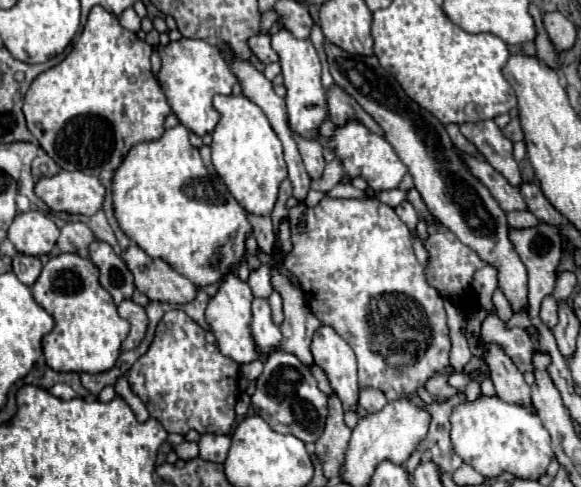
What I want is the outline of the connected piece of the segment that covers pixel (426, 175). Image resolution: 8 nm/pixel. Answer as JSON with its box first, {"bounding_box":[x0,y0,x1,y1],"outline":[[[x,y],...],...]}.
{"bounding_box":[324,41,528,311],"outline":[[[324,41],[324,51],[336,85],[344,87],[344,91],[348,91],[348,95],[352,95],[356,103],[386,131],[386,139],[396,149],[400,161],[408,167],[414,187],[420,191],[432,215],[464,245],[476,251],[486,265],[492,265],[498,271],[498,289],[510,301],[512,311],[528,311],[528,271],[508,239],[506,213],[500,209],[496,199],[492,199],[488,189],[472,177],[444,125],[432,113],[408,99],[400,83],[380,67],[374,55],[350,55],[328,41]]]}

